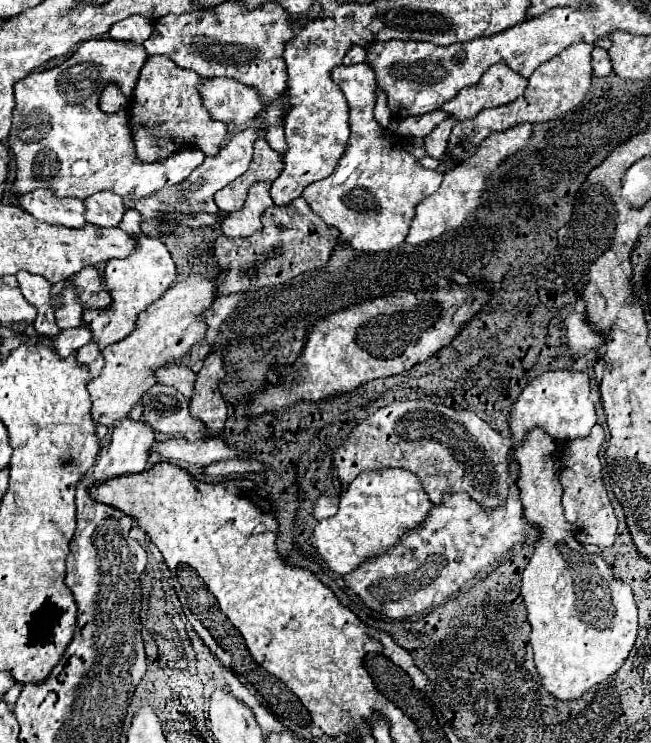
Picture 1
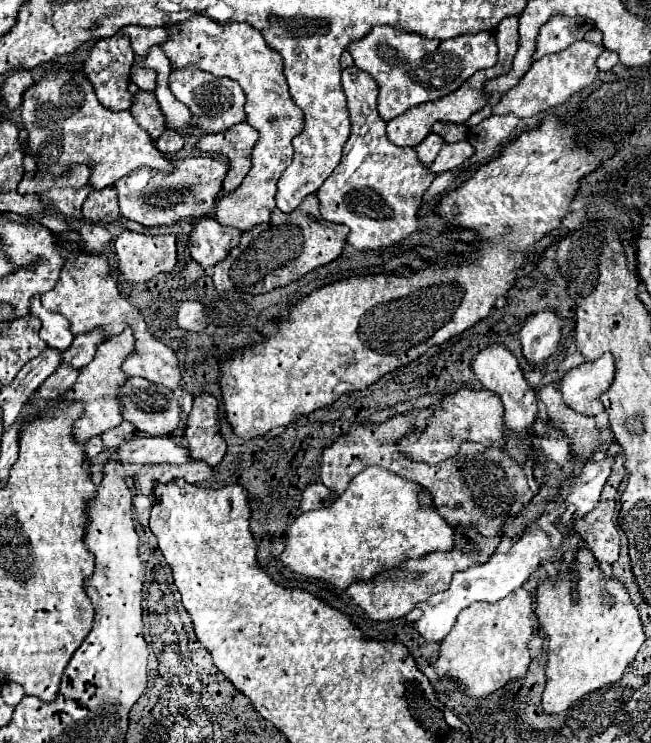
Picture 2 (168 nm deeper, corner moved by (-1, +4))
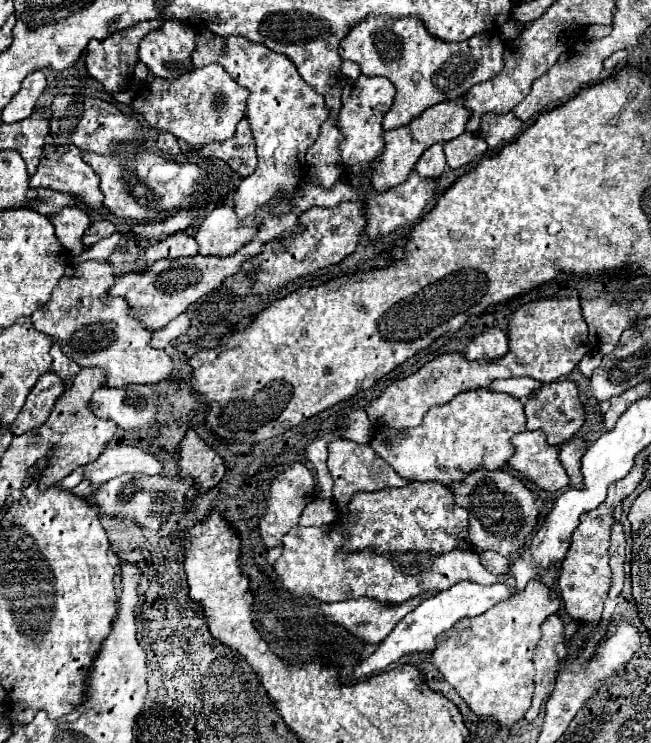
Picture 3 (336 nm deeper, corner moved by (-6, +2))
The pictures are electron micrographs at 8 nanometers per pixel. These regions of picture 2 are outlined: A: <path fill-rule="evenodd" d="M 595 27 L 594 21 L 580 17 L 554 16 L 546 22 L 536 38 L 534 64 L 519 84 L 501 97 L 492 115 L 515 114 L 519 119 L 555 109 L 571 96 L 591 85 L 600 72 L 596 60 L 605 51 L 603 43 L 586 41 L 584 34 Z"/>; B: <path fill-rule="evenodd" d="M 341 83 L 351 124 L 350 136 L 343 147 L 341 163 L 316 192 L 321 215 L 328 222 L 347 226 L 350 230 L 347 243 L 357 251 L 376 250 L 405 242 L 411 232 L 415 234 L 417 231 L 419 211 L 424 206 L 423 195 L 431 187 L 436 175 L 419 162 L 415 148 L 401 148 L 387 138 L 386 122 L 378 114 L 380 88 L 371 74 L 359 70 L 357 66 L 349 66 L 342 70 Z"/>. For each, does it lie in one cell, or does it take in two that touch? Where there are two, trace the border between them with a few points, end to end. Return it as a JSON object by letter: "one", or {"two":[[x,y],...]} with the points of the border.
{"A":{"two":[[584,39],[579,39],[561,51],[549,53],[534,61]]},"B":"one"}

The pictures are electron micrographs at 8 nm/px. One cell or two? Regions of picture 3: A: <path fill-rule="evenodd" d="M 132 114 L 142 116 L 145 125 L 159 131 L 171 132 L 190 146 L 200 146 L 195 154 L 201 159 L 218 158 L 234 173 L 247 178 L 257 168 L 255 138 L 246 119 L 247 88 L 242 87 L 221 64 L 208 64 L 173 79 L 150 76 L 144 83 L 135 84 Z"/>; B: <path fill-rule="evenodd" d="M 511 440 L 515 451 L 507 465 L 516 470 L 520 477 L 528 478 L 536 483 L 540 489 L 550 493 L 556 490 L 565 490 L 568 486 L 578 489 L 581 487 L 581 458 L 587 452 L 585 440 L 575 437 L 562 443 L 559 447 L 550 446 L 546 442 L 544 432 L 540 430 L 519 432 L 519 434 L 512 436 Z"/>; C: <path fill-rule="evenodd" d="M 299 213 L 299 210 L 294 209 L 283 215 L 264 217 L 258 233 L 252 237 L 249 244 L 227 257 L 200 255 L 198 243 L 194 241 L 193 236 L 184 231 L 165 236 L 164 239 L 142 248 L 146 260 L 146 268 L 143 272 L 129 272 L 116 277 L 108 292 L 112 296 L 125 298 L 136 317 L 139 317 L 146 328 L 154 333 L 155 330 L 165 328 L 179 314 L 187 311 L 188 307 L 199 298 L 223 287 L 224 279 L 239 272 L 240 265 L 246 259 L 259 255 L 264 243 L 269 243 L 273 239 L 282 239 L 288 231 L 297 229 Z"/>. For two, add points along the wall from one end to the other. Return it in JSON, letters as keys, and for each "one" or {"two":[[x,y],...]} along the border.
{"A":{"two":[[245,118],[236,125],[235,132],[228,139],[211,141],[200,146]]},"B":{"two":[[559,447],[558,458],[569,478],[569,485]]},"C":{"two":[[199,253],[175,258],[164,257],[146,267]]}}

